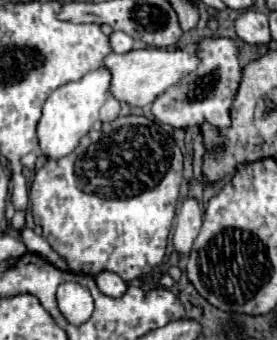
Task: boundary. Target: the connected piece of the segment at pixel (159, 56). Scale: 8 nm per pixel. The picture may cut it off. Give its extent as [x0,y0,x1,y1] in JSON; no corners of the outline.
[104,49,198,107]

